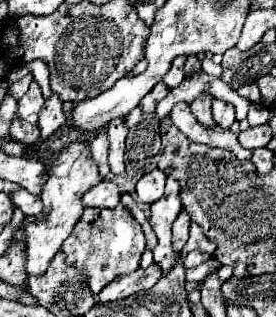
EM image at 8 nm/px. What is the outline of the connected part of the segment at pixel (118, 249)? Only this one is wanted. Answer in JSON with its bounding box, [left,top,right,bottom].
[62,204,146,296]

